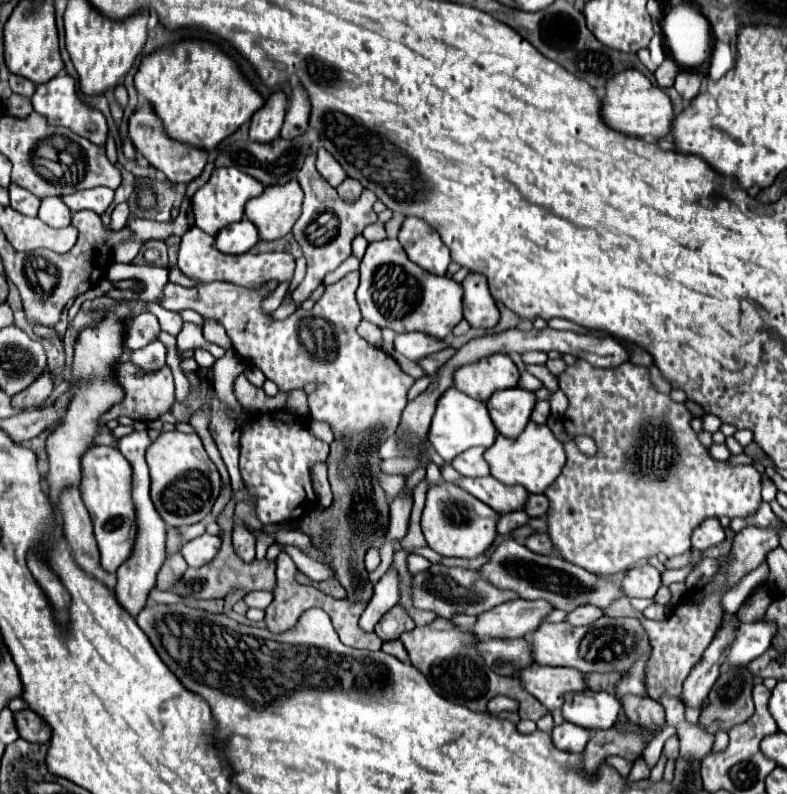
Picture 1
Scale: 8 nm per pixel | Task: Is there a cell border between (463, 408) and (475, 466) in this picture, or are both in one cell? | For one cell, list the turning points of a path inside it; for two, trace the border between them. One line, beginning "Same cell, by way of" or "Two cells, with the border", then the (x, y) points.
Two cells, with the border (451, 464), (455, 457), (458, 457), (459, 455), (461, 455), (461, 453), (464, 453), (465, 451), (472, 449), (473, 447), (483, 446), (486, 448)

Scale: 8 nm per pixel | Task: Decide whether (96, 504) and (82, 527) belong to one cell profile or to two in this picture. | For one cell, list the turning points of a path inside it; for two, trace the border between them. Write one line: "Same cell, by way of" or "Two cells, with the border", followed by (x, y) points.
Two cells, with the border (80, 488), (83, 503), (87, 511), (89, 511), (94, 525), (94, 536), (100, 553), (101, 565), (105, 571), (116, 574)

